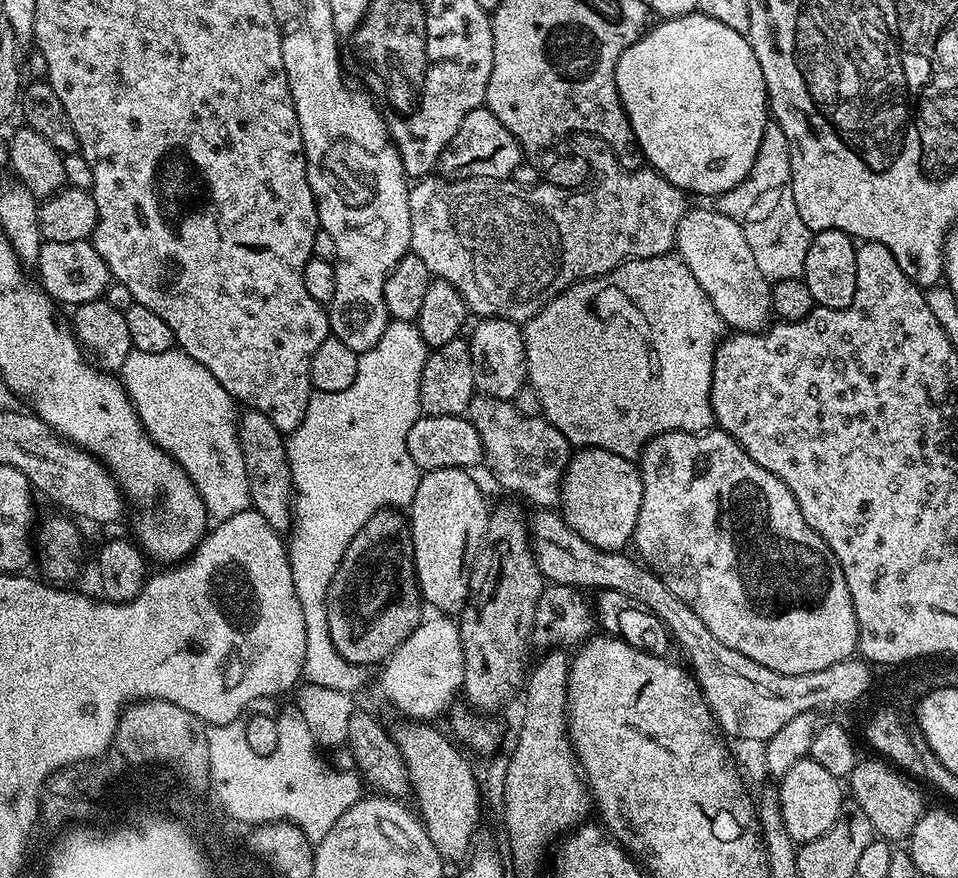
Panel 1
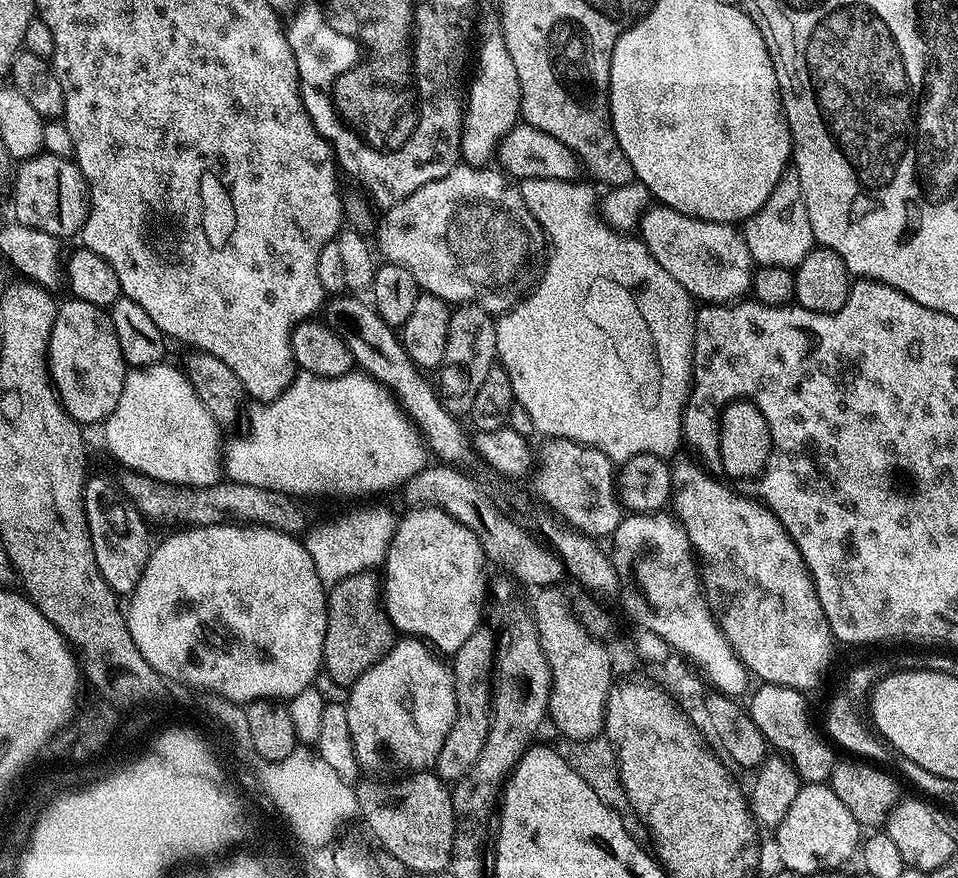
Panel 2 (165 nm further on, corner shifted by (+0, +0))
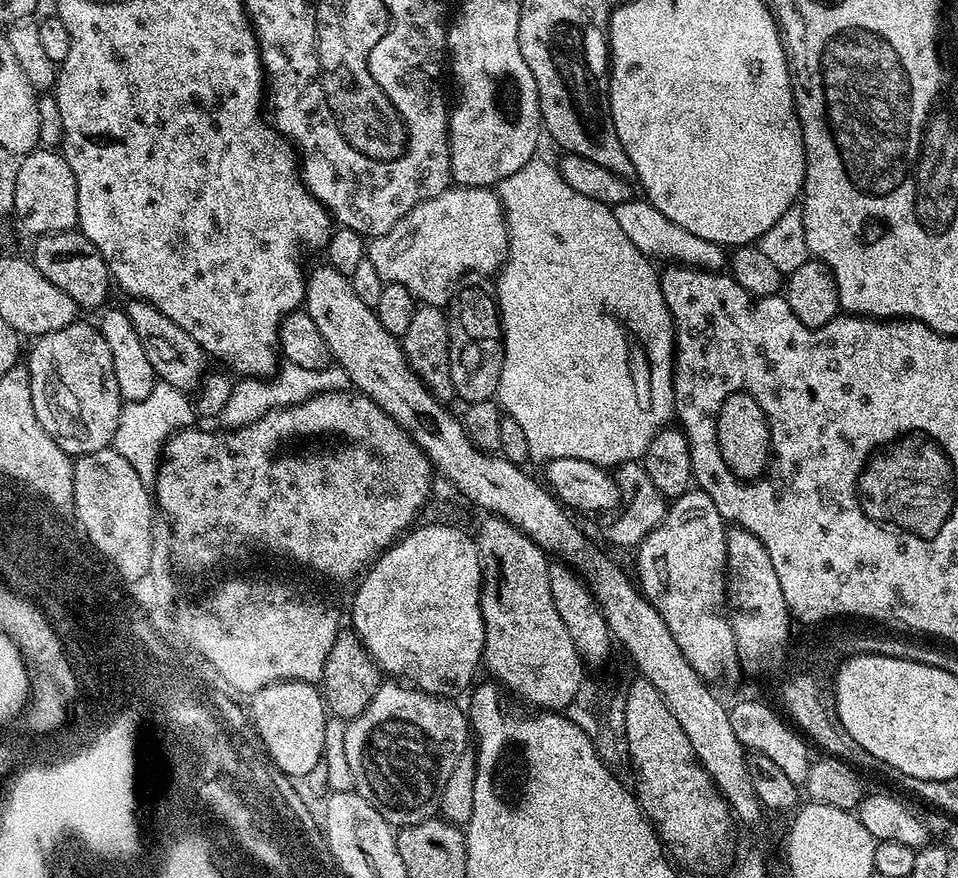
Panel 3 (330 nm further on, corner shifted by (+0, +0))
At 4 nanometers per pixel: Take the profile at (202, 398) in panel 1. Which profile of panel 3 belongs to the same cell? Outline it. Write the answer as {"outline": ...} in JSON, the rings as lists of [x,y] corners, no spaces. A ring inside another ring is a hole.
{"outline":[[[157,382],[154,390],[146,394],[138,402],[127,402],[120,409],[118,426],[111,442],[111,447],[115,448],[134,470],[138,470],[138,478],[146,482],[155,481],[156,469],[160,467],[164,445],[168,439],[193,423],[194,404],[183,392],[179,392],[174,386],[163,382]]]}

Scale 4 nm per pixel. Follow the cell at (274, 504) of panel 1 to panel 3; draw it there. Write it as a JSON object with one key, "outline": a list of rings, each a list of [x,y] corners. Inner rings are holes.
{"outline":[[[132,298],[127,302],[129,303],[126,304],[128,317],[138,333],[138,338],[142,341],[146,356],[150,358],[150,366],[154,366],[157,377],[163,383],[177,388],[179,392],[191,393],[191,388],[195,389],[201,383],[206,372],[204,347],[194,342],[194,338],[190,338],[190,334],[182,330],[182,326],[170,322],[170,318],[166,318],[166,314],[162,314],[153,304],[147,304],[145,300],[139,298]]]}

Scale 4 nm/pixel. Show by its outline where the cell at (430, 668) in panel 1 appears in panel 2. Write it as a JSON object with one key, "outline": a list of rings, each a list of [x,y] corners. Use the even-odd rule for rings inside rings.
{"outline":[[[400,638],[393,644],[387,654],[374,666],[370,666],[370,670],[363,672],[359,678],[350,685],[348,693],[347,710],[349,716],[350,734],[353,736],[353,746],[356,751],[357,762],[359,767],[364,770],[383,769],[387,760],[395,760],[396,765],[414,764],[420,770],[432,770],[436,767],[436,760],[439,758],[439,751],[442,750],[442,744],[446,742],[450,728],[454,723],[456,712],[456,699],[454,698],[454,690],[456,689],[456,679],[452,676],[452,669],[447,663],[444,664],[440,660],[441,657],[425,641],[419,638]]]}

